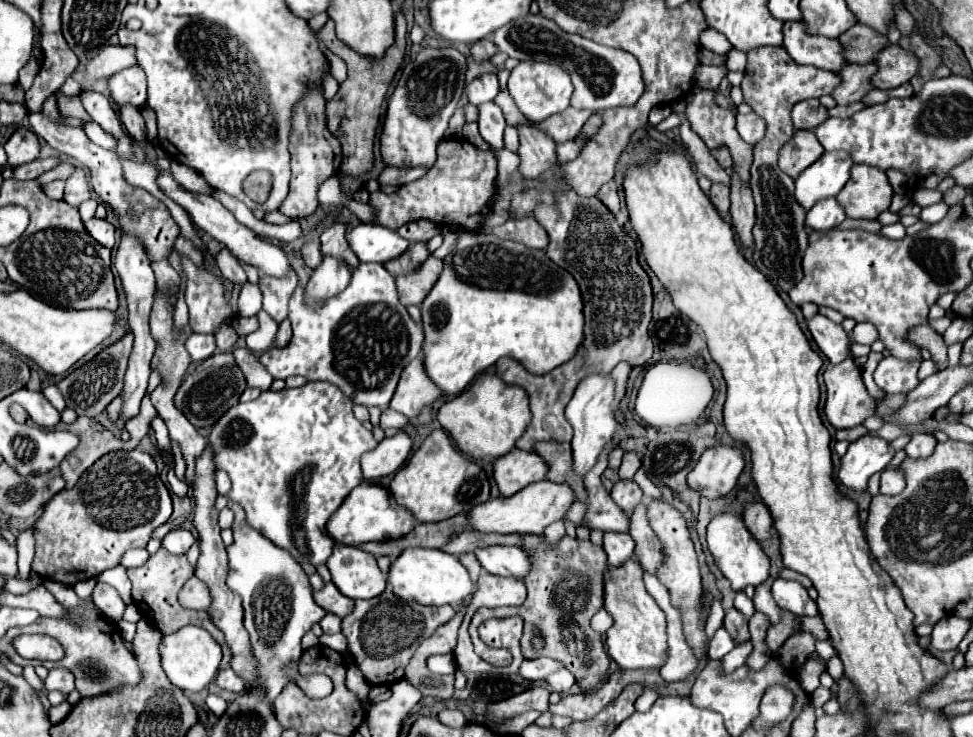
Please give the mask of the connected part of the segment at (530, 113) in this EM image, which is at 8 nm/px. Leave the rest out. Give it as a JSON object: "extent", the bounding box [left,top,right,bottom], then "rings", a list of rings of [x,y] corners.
{"extent":[508,61,574,121],"rings":[[[521,61],[510,73],[508,91],[510,91],[516,107],[522,111],[522,115],[526,119],[542,121],[542,119],[562,113],[570,107],[574,85],[572,85],[570,73],[566,73],[566,69],[562,69],[560,65],[542,61]]]}

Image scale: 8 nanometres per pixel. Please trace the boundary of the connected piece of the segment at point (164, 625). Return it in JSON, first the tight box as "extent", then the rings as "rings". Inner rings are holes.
{"extent":[128,551,232,669],"rings":[[[158,551],[154,553],[144,565],[140,567],[134,567],[134,569],[128,569],[128,577],[132,581],[132,597],[142,613],[144,619],[148,621],[154,621],[158,625],[158,629],[168,635],[168,633],[176,633],[178,629],[182,629],[184,625],[198,625],[198,627],[204,627],[206,631],[210,631],[210,635],[218,641],[222,647],[223,657],[220,663],[220,669],[226,667],[232,659],[232,651],[224,639],[224,633],[212,623],[212,619],[208,617],[208,613],[204,611],[192,611],[192,609],[184,609],[180,603],[178,603],[178,591],[184,587],[184,583],[194,575],[194,567],[188,563],[186,555],[170,555],[166,551]]]}

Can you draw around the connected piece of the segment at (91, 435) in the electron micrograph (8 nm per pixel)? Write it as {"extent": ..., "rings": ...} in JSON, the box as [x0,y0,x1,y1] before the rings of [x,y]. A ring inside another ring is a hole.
{"extent":[56,417,128,489],"rings":[[[78,417],[78,421],[74,425],[60,423],[56,429],[72,431],[80,437],[78,447],[72,453],[68,453],[64,457],[64,461],[60,463],[60,469],[62,469],[64,479],[66,479],[66,489],[74,487],[78,477],[94,461],[98,461],[102,455],[106,455],[110,451],[116,451],[116,449],[128,449],[128,445],[124,441],[116,439],[112,435],[112,431],[108,431],[106,427],[94,423],[92,419],[86,419],[86,417]],[[114,439],[116,439],[116,443],[114,443]]]}

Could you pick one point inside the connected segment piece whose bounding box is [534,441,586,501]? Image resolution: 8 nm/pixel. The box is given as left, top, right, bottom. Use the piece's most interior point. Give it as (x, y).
(558, 456)

